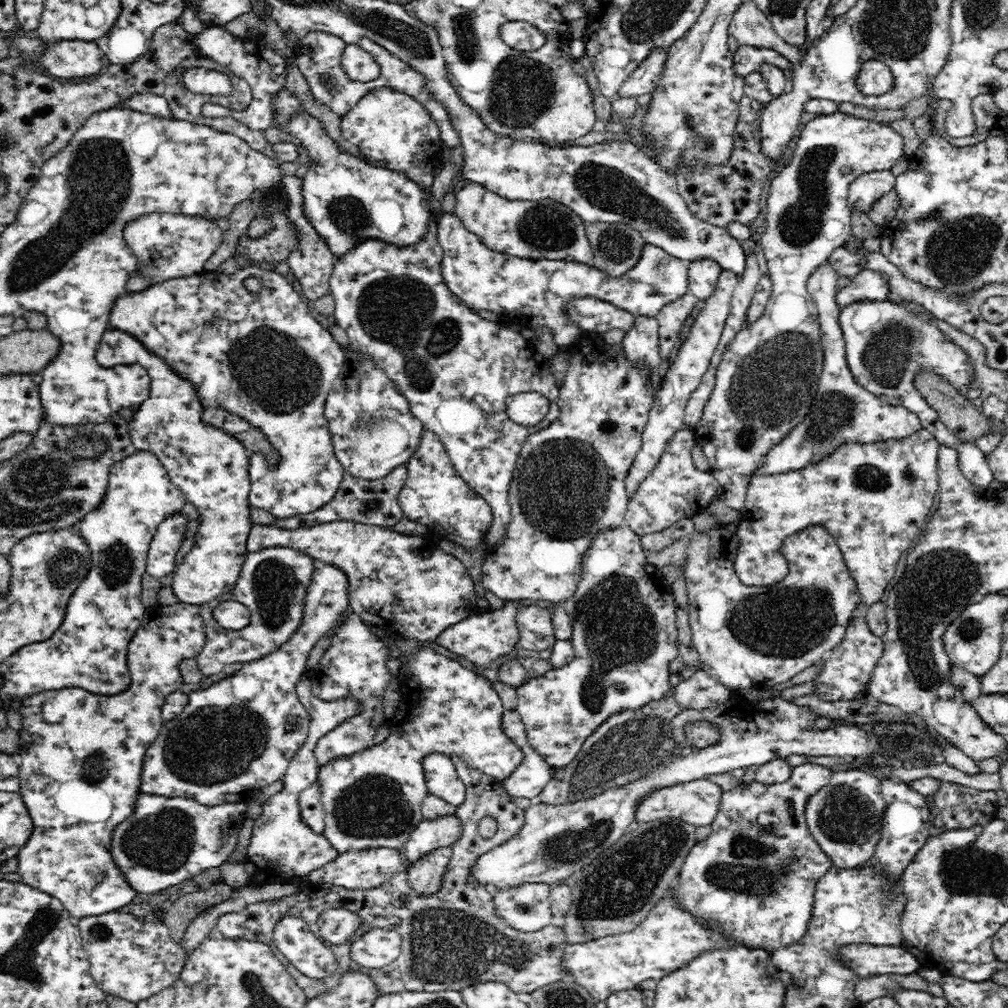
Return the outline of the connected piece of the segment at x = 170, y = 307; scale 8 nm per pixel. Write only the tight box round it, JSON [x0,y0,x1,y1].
[110,265,347,519]

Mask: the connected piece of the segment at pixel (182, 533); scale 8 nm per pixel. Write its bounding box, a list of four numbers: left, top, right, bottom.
[147,512,188,579]

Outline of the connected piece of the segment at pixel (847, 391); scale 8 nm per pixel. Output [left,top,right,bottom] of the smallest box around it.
[753,262,921,476]

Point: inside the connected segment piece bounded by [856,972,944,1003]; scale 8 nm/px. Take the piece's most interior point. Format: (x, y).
(870, 988)

